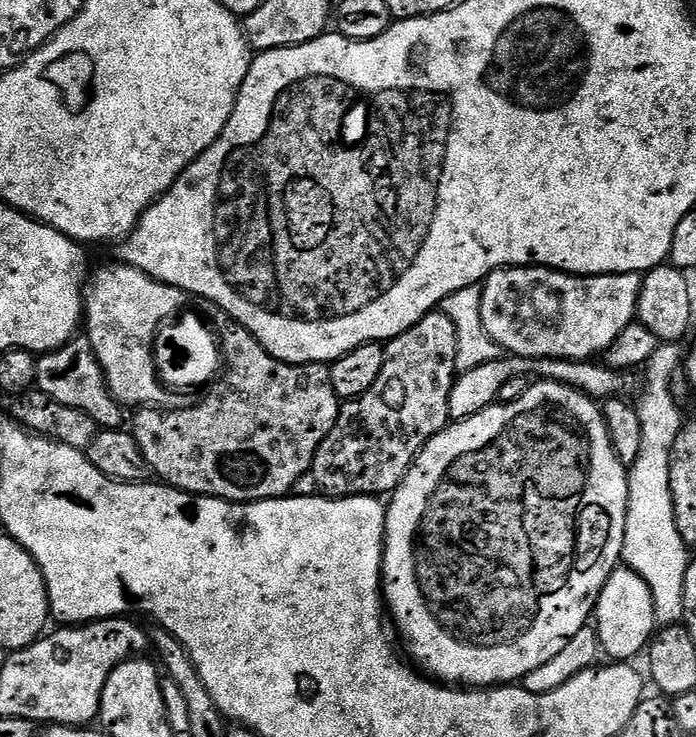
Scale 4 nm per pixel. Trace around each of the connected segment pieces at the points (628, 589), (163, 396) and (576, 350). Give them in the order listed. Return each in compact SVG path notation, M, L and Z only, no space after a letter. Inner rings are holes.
M618 566L610 574L606 586L596 603L594 627L600 635L600 646L605 657L612 662L632 662L647 649L657 631L656 607L650 586L634 570Z
M123 262L115 263L106 265L101 272L93 271L87 281L83 323L86 328L88 324L88 341L98 362L104 367L108 389L120 405L171 405L173 393L156 375L153 344L161 327L184 308L186 293L180 288L150 278L141 268ZM108 292L112 292L112 296L108 296ZM108 308L112 308L112 321L109 324Z
M525 266L522 268L500 268L491 272L483 281L482 294L482 326L486 326L486 334L498 342L505 353L520 356L523 360L592 360L608 351L609 346L637 319L637 304L639 302L641 277L634 272L622 272L615 276L576 276L572 272L560 272L557 268L541 268Z

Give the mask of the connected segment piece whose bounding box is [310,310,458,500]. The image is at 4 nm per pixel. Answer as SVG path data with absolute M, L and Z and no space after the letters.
M443 310L429 312L410 330L396 336L384 344L384 365L382 374L378 374L378 382L353 400L343 401L340 413L334 422L334 430L326 434L322 446L314 454L310 480L317 484L319 491L333 500L347 496L387 497L406 478L410 466L416 461L416 455L439 432L448 427L450 417L450 390L454 383L456 371L456 355L458 354L458 334L454 330L454 322L446 318Z

